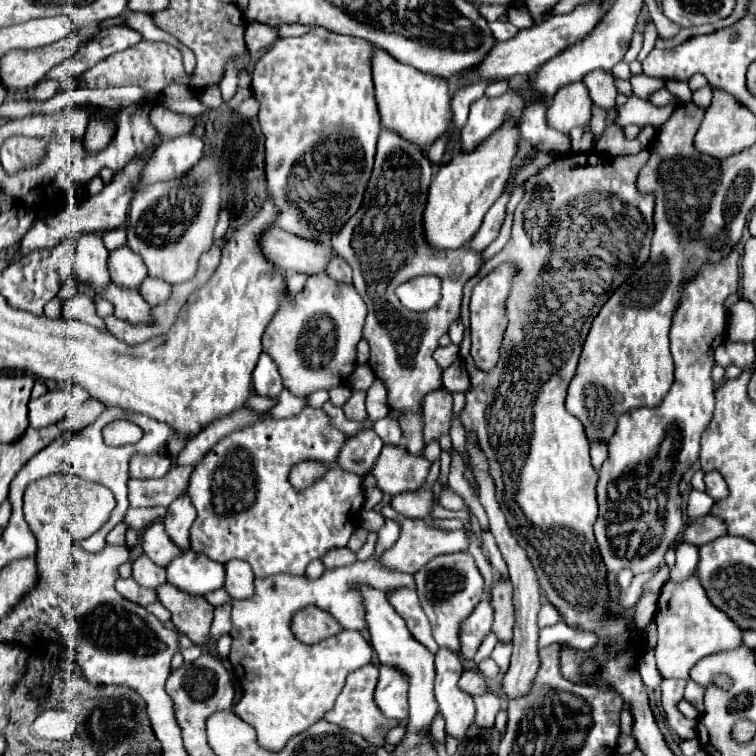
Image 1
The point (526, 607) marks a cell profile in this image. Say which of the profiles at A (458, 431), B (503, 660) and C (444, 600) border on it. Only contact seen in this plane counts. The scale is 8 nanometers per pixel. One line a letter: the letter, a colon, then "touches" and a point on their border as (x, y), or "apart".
A: touches (465, 441)
B: touches (510, 660)
C: apart

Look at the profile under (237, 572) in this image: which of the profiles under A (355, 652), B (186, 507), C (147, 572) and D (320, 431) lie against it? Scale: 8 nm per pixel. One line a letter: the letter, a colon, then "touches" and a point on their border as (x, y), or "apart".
A: touches (251, 595)
B: apart
C: apart
D: touches (244, 561)

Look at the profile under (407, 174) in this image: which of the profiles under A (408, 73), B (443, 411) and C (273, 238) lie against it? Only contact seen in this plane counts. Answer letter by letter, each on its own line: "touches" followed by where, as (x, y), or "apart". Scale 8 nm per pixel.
A: touches (404, 138)
B: touches (420, 413)
C: touches (333, 249)

